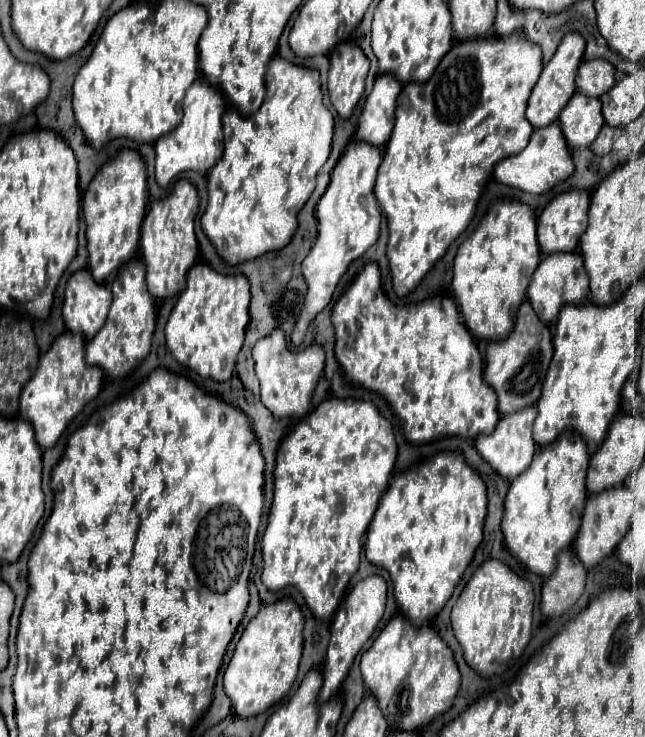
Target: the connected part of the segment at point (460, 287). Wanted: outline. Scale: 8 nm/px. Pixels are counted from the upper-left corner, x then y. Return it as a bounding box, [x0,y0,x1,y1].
[453,201,541,341]

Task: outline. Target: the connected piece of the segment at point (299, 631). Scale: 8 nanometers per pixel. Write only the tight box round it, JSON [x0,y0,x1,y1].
[225,599,303,717]

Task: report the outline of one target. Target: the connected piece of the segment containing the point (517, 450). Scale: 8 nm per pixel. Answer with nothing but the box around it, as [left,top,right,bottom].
[475,407,537,481]

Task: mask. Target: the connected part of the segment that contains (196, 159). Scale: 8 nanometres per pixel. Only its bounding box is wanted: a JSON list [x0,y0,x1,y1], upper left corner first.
[155,79,227,187]

